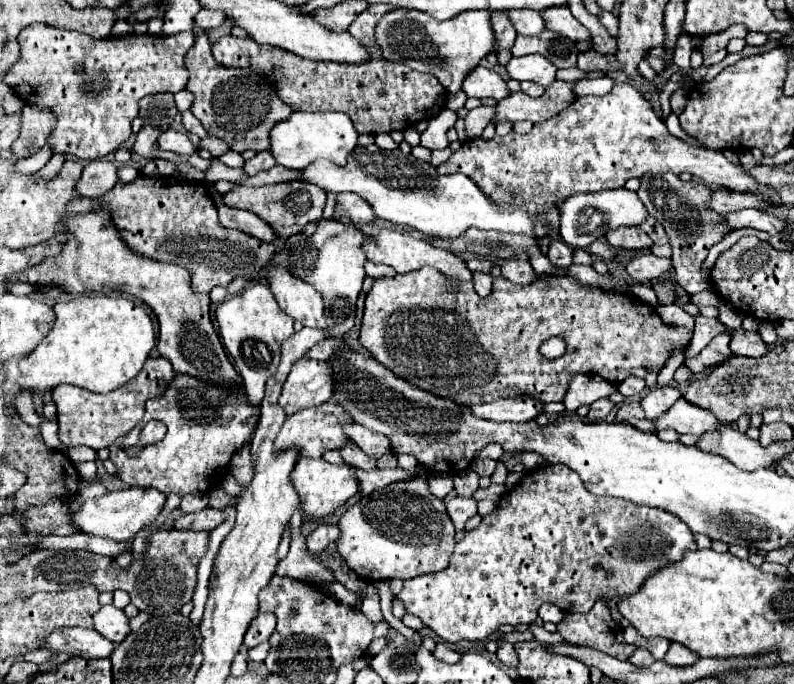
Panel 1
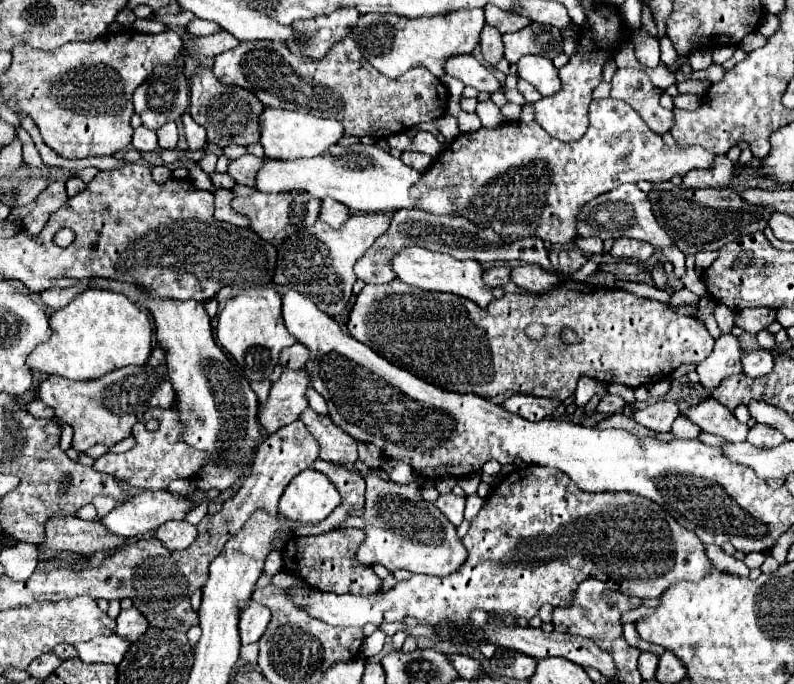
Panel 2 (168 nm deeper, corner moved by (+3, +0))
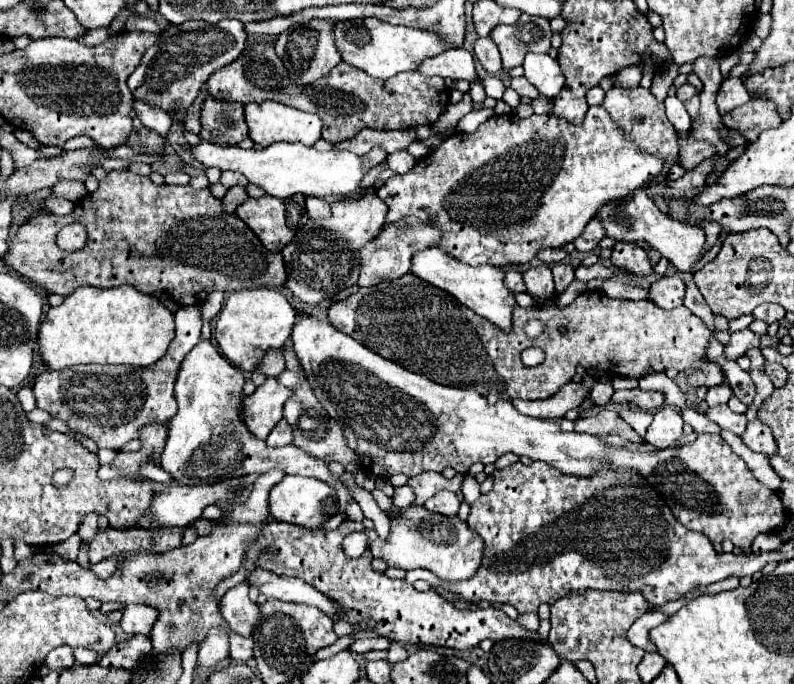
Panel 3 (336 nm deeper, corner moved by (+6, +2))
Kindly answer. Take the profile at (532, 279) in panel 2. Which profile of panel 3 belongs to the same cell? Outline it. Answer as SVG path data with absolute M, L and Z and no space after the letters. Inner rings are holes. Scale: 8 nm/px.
M533 265L523 273L523 281L527 285L527 293L539 299L547 299L555 293L555 285L553 285L553 275L551 275L551 267L549 265Z

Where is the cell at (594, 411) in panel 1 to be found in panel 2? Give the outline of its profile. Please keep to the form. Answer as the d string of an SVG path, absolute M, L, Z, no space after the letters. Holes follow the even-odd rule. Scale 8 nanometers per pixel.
M604 395L598 403L598 411L604 413L604 415L612 415L616 411L622 411L626 405L626 401L622 397L616 397L616 395Z

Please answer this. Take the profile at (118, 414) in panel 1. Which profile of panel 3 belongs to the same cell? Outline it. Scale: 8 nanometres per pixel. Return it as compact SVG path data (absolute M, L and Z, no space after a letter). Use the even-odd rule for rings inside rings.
M197 305L179 307L175 313L175 339L171 341L167 353L149 367L79 365L77 369L41 373L33 385L37 407L63 419L71 431L93 439L99 447L117 451L129 439L137 439L139 427L145 423L167 423L177 413L173 397L177 369L185 353L197 345L201 337L201 323L201 309Z

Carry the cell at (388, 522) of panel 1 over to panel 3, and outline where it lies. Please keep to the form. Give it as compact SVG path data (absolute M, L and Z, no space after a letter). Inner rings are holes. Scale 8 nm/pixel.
M409 505L399 509L397 515L389 515L391 531L387 539L375 539L369 549L375 559L383 559L389 567L401 569L427 569L445 581L463 581L469 579L479 563L483 553L483 541L475 535L467 523L457 517L445 517L439 513L429 513L423 505Z

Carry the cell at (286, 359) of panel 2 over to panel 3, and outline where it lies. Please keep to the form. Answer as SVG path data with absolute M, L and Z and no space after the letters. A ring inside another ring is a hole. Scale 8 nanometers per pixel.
M269 349L269 353L263 357L259 371L265 373L267 377L277 377L287 369L285 365L285 357L283 357L283 349Z

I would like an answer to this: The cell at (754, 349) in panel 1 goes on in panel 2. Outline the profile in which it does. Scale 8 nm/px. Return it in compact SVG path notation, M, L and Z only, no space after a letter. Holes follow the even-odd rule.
M760 349L760 351L748 351L744 357L744 373L748 377L762 377L764 373L770 373L774 367L774 357L770 351Z

